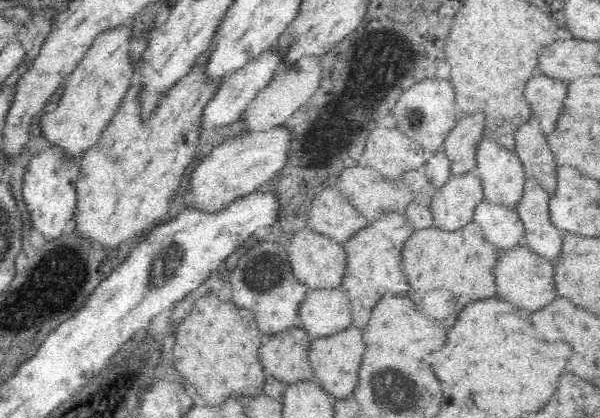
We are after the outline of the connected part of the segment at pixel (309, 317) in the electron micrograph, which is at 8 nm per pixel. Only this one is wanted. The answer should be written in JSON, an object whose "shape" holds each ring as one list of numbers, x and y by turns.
{"shape":[[341,287,316,289,306,292,300,302,297,312,297,326,302,327,308,334,321,338,329,337,334,332,340,332,350,326,350,304,346,291]]}

